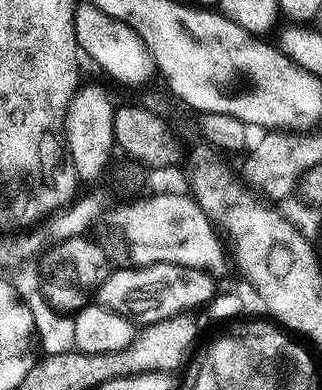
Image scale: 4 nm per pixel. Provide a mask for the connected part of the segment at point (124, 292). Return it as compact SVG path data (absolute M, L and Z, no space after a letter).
M126 264L123 270L111 269L109 276L96 287L96 302L135 324L148 327L177 314L197 311L197 306L205 307L216 293L214 284L215 279L203 270L192 270L174 264Z

